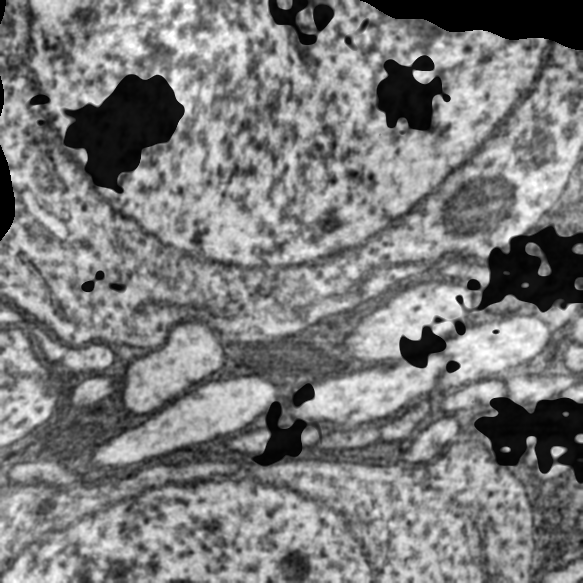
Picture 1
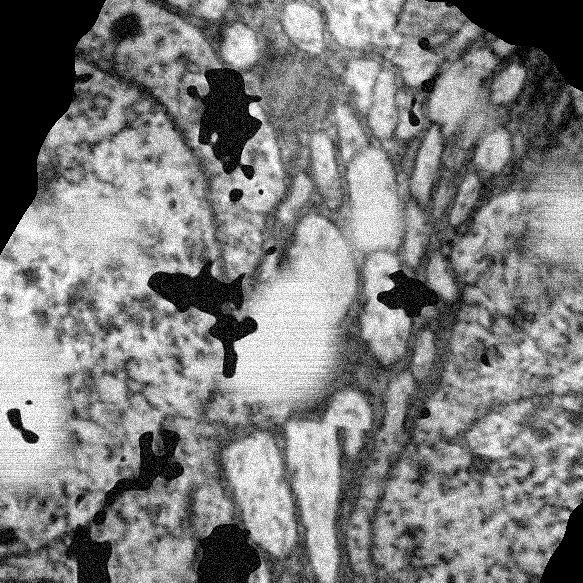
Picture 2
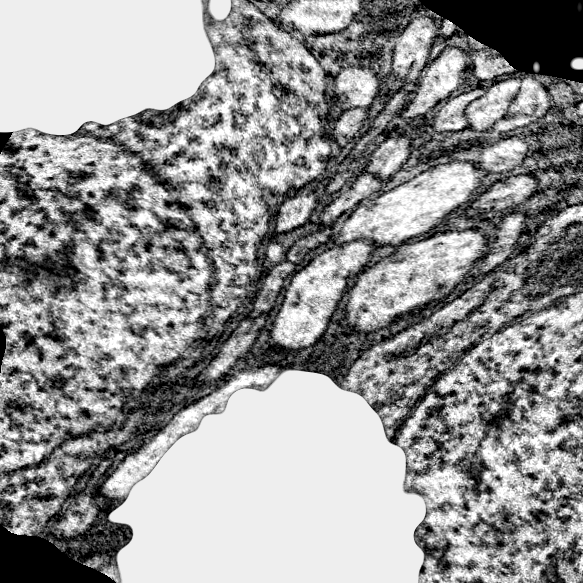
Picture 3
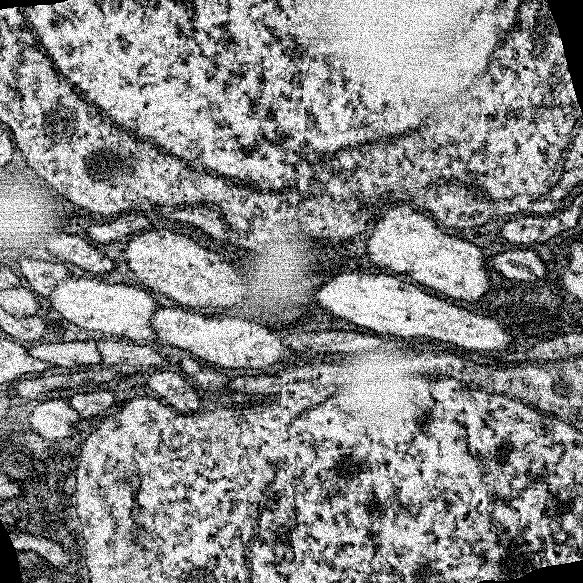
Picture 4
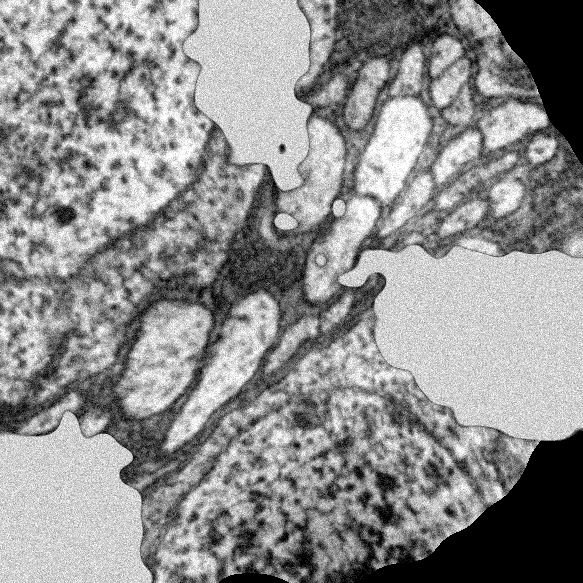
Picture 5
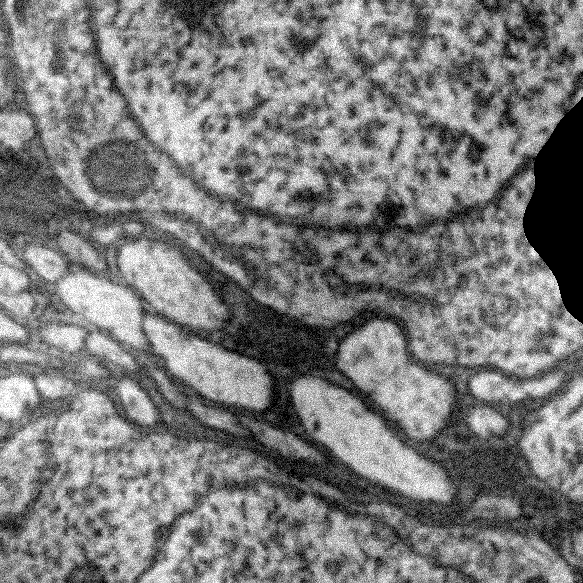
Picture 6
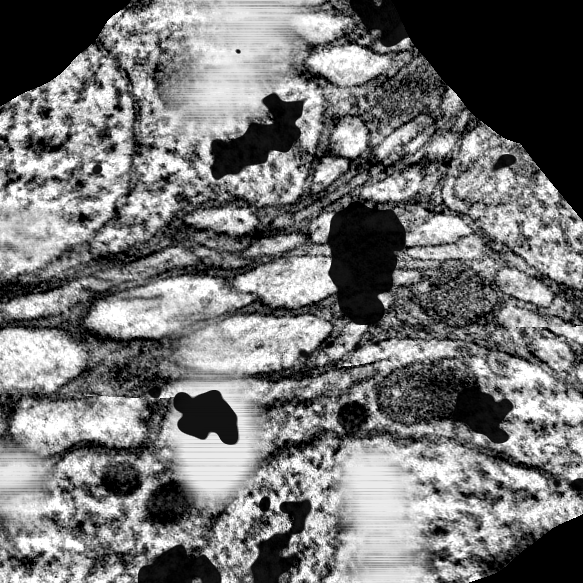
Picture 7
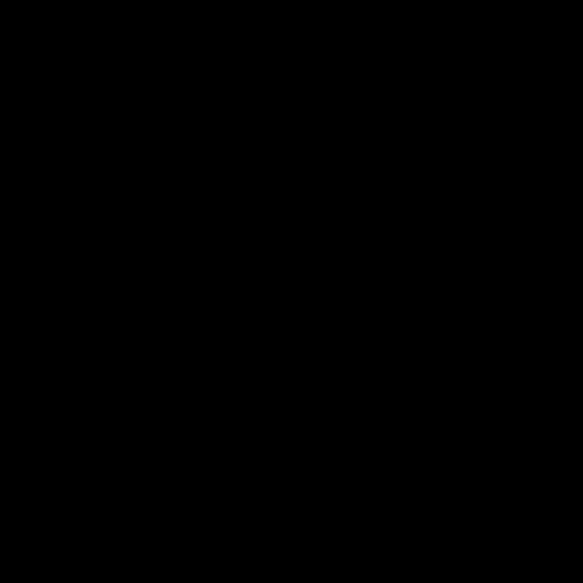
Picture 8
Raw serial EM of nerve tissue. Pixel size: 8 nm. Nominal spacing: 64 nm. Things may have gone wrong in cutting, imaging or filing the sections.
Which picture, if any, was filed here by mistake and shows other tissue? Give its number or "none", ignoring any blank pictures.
none

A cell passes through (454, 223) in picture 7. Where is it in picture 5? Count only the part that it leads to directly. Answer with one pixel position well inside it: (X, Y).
(445, 89)

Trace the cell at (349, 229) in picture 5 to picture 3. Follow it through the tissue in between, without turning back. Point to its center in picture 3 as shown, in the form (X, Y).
(313, 292)

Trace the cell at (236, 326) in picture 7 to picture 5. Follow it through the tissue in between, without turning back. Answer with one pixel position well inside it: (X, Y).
(312, 163)

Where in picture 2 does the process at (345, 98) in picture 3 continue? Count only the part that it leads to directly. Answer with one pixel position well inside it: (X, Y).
(493, 150)

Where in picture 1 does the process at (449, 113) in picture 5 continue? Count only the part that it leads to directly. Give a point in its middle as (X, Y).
(578, 358)

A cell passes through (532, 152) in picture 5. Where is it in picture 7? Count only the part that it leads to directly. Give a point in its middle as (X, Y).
(411, 136)

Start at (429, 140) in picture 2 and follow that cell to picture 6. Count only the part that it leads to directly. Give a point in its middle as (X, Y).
(69, 339)

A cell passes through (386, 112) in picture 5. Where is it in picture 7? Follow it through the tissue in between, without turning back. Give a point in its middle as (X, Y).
(294, 282)

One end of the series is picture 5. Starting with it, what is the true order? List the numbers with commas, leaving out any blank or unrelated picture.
5, 2, 4, 1, 6, 3, 7

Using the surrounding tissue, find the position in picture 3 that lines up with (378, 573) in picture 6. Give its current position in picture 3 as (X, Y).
(79, 392)

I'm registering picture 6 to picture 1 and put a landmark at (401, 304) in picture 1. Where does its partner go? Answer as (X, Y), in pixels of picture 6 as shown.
(167, 259)

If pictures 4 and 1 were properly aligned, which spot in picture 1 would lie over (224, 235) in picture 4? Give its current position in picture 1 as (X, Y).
(370, 296)

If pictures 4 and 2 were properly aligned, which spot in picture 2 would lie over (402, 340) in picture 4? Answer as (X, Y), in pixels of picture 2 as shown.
(344, 495)

